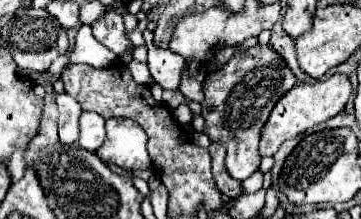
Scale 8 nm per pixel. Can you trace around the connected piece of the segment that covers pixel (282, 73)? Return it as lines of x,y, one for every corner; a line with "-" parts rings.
267,44
253,46
245,54
235,54
225,66
211,72
203,82
205,100
201,102
205,118
205,134
213,142
221,142
227,148
227,170
233,178
249,178
261,164
259,138
265,120
275,108
277,100
285,96
297,78
285,60

